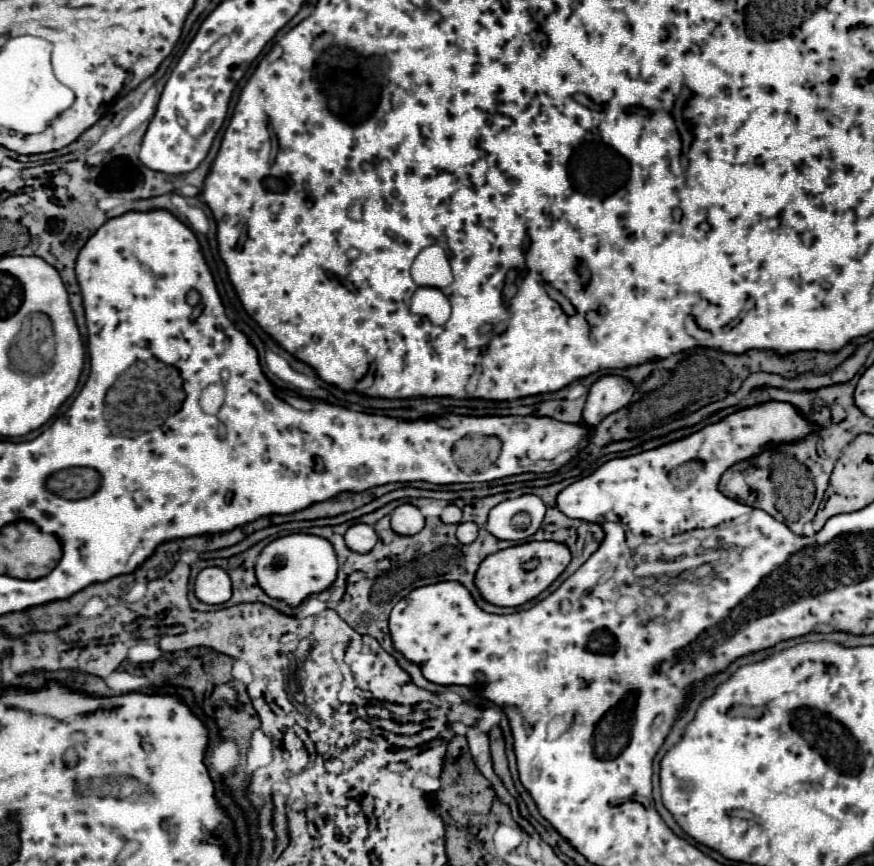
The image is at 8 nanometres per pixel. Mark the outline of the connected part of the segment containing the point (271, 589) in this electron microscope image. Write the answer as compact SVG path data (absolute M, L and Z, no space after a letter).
M307 533L285 535L271 541L259 553L255 563L255 575L257 575L259 587L271 599L283 601L289 607L297 607L307 597L317 595L333 585L333 581L337 579L337 557L335 557L333 545L323 537L307 535Z

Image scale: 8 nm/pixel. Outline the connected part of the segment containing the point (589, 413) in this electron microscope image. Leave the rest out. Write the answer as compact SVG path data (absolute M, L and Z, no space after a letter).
M613 375L601 377L590 387L585 409L582 412L585 425L593 427L607 415L625 407L629 403L633 391L635 391L633 383L629 383L623 377L613 377Z

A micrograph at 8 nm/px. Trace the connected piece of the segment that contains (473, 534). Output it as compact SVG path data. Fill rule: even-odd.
M459 523L457 525L457 539L459 543L473 543L477 539L479 527L475 523Z

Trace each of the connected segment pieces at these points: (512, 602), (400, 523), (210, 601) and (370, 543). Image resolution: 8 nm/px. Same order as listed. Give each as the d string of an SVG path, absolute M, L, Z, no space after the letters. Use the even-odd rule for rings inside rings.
M531 541L523 545L515 545L493 555L487 555L477 569L475 585L481 597L497 607L519 607L531 599L535 599L541 591L545 591L569 565L571 553L563 543L555 541Z
M399 505L391 515L391 527L397 535L415 535L423 529L425 517L415 505Z
M207 567L197 575L195 595L207 605L221 605L231 599L231 579L221 567Z
M355 523L345 533L345 543L355 553L369 553L377 543L377 533L371 525Z

